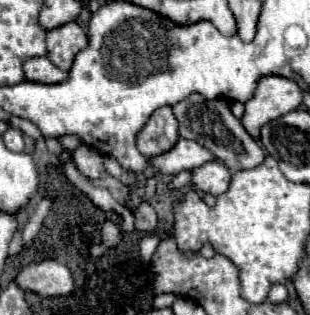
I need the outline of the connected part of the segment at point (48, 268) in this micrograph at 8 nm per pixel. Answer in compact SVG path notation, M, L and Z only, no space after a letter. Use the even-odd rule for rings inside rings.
M56 260L28 264L18 270L16 280L24 290L36 292L40 296L68 296L74 292L74 278L70 268Z

